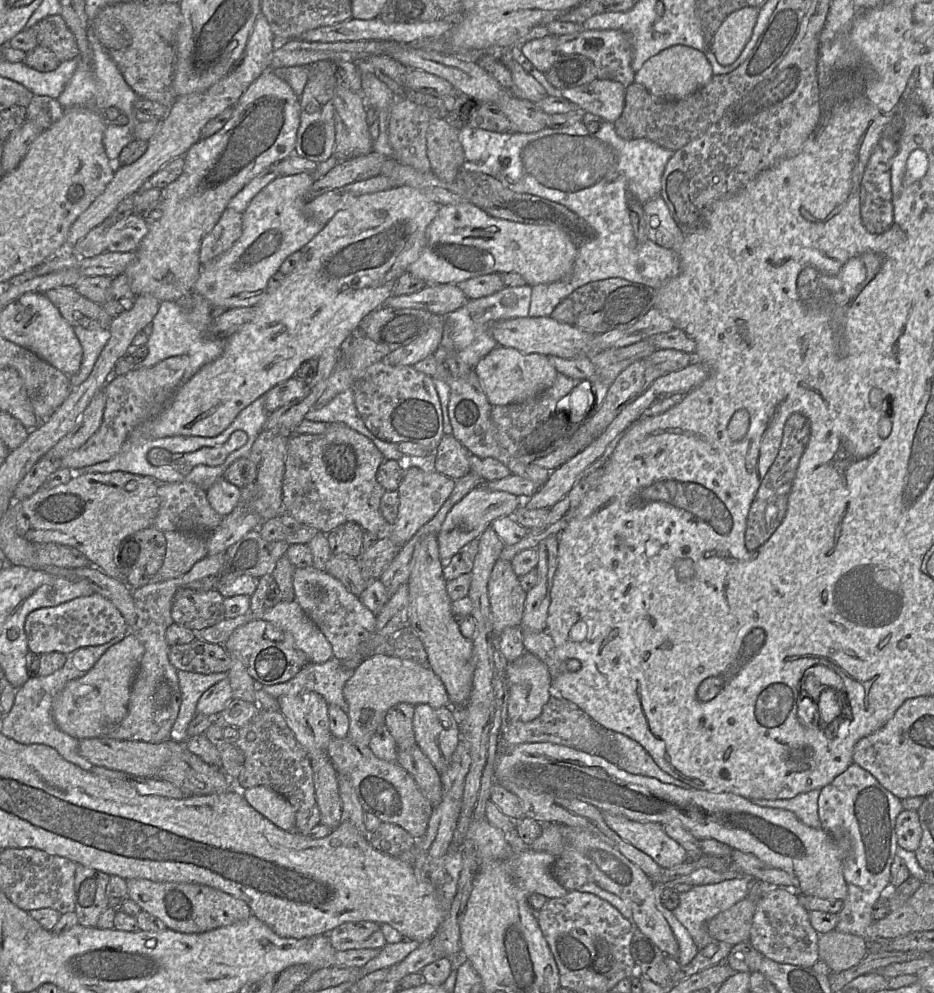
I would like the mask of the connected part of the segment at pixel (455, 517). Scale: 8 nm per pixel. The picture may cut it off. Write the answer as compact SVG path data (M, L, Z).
M483 484L471 490L451 508L437 534L439 559L442 567L467 543L478 539L495 519L512 516L522 503L523 499L514 494L491 490Z

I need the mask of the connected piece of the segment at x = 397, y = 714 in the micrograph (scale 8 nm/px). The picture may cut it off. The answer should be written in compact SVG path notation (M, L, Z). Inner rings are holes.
M398 703L392 706L385 716L385 725L395 740L397 750L408 749L416 745L413 729L414 706Z

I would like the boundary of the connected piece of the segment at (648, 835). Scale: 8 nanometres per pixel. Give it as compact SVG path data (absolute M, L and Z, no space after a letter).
M611 813L602 814L609 828L650 856L662 868L672 868L684 863L687 851L665 833L661 824L636 822Z

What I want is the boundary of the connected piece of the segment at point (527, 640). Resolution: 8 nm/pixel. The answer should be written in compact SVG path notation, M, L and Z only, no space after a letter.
M523 631L525 651L541 659L548 667L552 677L562 672L573 672L580 669L580 661L568 659L560 661L556 656L555 644L551 635L546 631Z

